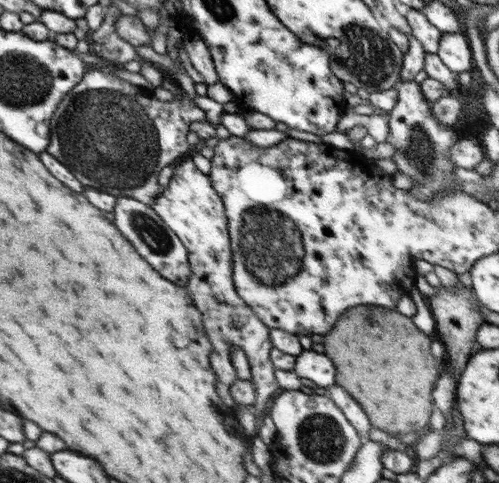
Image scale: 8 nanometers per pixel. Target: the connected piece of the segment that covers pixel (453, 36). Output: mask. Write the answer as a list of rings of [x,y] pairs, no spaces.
[[[460,31],[443,34],[436,53],[454,73],[459,74],[470,69],[470,63],[472,63],[470,47],[466,36]]]

